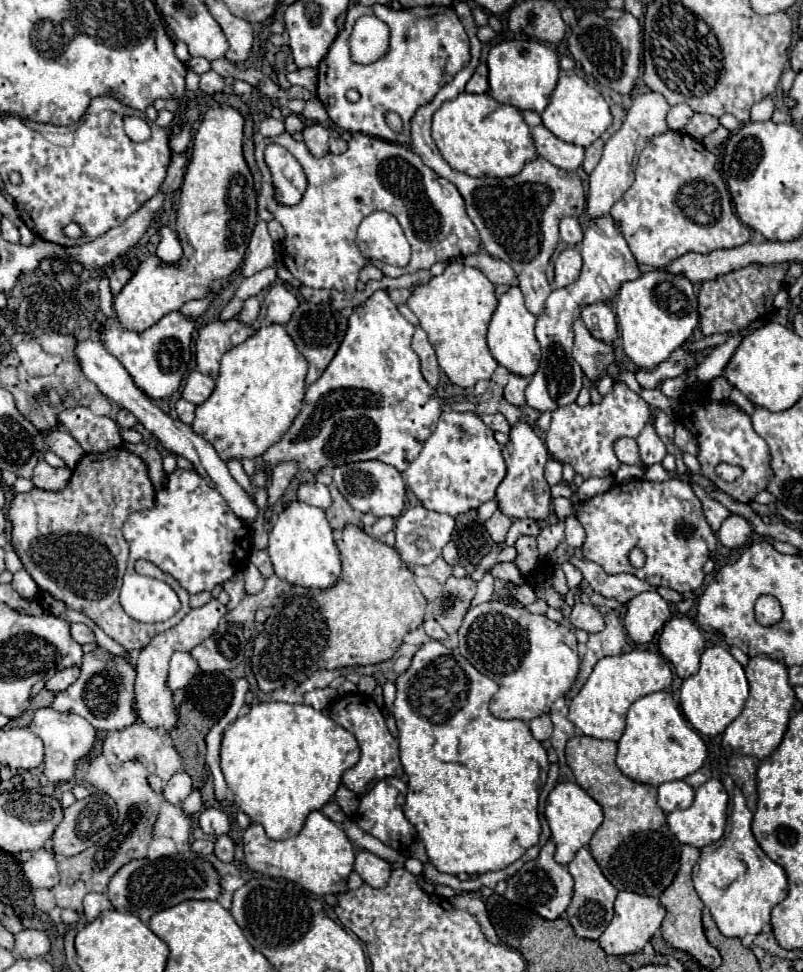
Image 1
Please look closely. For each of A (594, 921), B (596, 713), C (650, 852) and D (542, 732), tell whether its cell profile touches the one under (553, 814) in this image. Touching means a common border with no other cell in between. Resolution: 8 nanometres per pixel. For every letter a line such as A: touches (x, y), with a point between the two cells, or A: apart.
A: touches (575, 854)
B: apart
C: touches (595, 802)
D: apart

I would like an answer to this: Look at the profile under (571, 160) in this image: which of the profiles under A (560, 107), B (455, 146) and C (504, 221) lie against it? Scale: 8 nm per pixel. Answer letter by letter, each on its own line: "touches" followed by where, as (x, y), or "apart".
A: touches (561, 138)
B: touches (534, 142)
C: touches (555, 164)

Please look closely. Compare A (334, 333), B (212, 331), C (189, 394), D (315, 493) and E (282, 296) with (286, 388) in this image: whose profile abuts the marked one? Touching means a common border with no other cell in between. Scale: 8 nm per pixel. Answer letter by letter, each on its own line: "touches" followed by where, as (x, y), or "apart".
A: touches (299, 352)
B: touches (233, 348)
C: touches (210, 394)
D: apart
E: touches (278, 324)

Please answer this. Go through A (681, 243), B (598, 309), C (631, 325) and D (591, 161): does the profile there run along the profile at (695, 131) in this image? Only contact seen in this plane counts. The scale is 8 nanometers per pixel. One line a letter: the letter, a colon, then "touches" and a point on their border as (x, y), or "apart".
A: touches (692, 136)
B: apart
C: apart
D: apart

